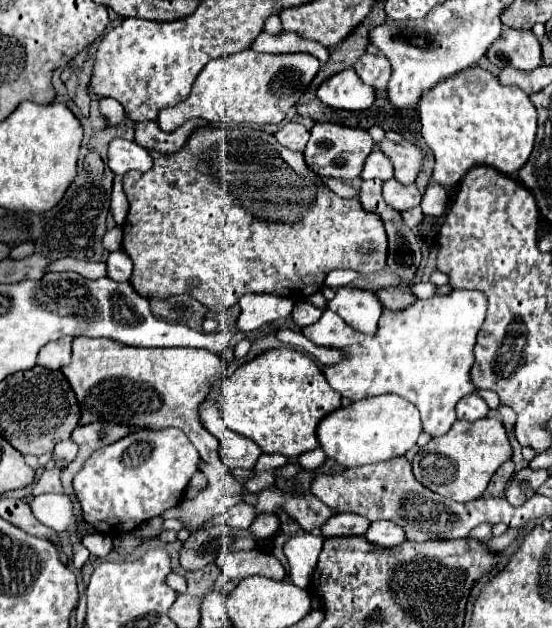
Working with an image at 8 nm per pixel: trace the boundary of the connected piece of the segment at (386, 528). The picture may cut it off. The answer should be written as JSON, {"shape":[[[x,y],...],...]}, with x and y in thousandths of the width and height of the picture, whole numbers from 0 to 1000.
{"shape":[[[679,830],[668,836],[661,858],[668,858],[679,871],[716,871],[734,861],[734,846],[708,830]]]}

